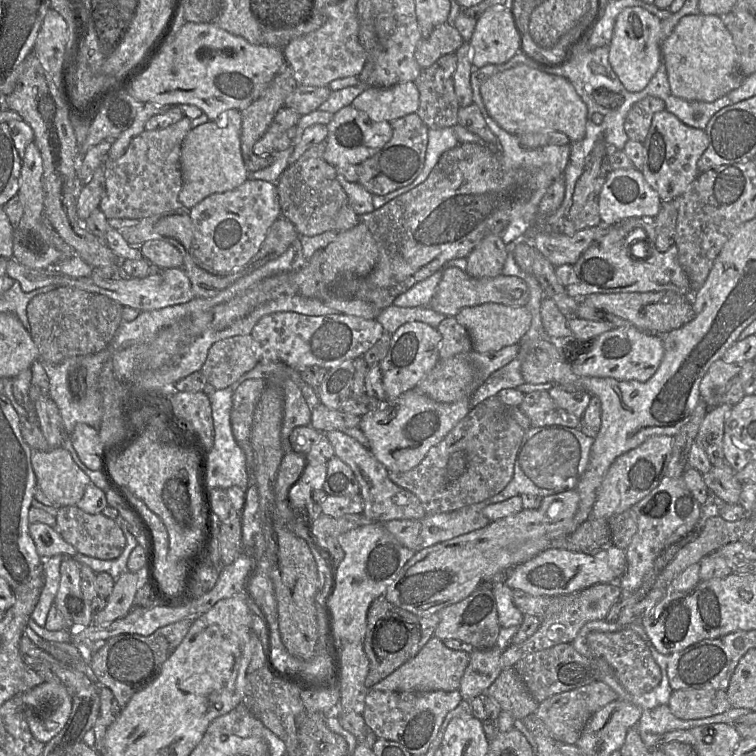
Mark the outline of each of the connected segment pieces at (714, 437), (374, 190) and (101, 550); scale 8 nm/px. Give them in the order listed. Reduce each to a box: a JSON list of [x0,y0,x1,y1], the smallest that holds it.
[[695,404,731,466],[358,112,429,195],[54,505,126,560]]

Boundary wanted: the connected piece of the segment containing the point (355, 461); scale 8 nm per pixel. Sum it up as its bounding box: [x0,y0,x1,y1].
[325,430,427,523]

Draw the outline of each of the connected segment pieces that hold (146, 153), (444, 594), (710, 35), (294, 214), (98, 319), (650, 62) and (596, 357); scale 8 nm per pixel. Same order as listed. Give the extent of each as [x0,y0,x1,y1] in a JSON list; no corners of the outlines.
[[99,116,191,219],[384,488,578,616],[663,15,745,102],[276,142,348,236],[27,287,123,364],[609,7,661,90],[571,325,664,382]]

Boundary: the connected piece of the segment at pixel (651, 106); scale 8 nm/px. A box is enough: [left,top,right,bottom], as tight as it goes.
[624,96,665,144]

